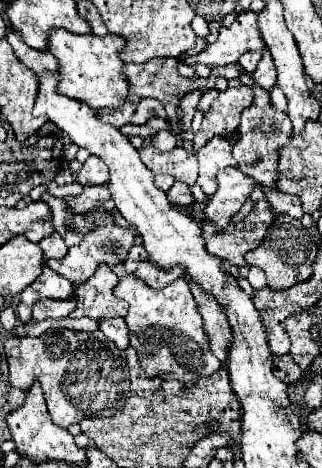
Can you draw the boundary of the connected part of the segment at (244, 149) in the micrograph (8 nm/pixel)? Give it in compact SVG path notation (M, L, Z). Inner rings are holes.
M242 73L240 75L242 83L250 85L250 89L254 91L256 95L256 101L252 107L248 107L244 113L242 113L242 121L240 121L240 133L242 133L242 139L234 141L234 159L238 161L238 169L246 175L250 175L256 183L264 185L264 187L270 187L270 189L278 189L276 187L276 181L278 181L278 157L280 157L280 149L290 141L290 137L294 135L292 133L292 121L288 119L288 115L282 115L278 111L274 111L270 107L270 97L268 93L258 87L252 79L250 73Z

